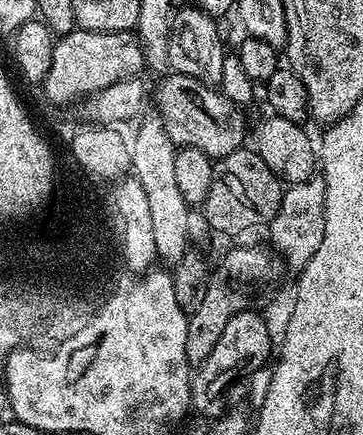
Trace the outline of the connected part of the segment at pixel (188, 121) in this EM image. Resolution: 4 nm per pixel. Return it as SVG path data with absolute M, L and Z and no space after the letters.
M168 74L159 92L154 92L153 99L159 102L157 115L163 119L164 128L176 148L192 147L208 155L212 161L218 161L229 153L244 146L243 138L247 135L247 119L243 116L244 108L225 97L222 91L206 87L201 81L184 75Z

